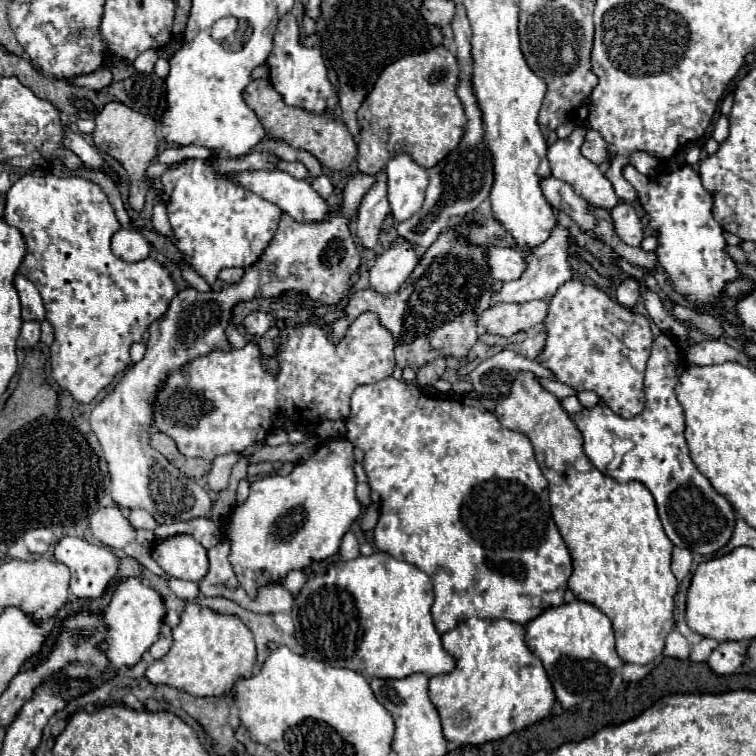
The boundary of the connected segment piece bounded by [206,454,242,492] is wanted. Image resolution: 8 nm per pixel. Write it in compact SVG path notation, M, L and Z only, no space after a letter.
M224 454L224 456L214 458L212 468L210 468L210 472L206 474L210 490L220 492L220 490L226 488L226 484L228 484L228 474L230 474L232 466L234 466L240 458L242 458L240 454Z

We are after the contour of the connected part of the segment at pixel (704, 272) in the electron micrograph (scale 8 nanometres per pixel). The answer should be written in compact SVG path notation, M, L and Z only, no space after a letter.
M634 166L624 168L626 180L636 188L644 210L650 216L650 226L658 230L660 246L656 256L674 284L674 290L698 304L716 304L722 296L722 284L734 280L738 270L728 254L724 254L722 228L712 218L712 196L700 182L692 166L684 166L672 174L662 174L656 180L642 176Z

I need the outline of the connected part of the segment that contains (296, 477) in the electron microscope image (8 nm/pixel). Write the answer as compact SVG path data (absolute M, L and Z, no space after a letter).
M338 438L338 440L328 440L324 442L306 462L302 464L296 464L294 470L288 474L288 476L266 476L262 480L256 480L250 484L250 496L248 500L240 506L240 508L234 508L228 524L226 524L226 532L224 536L230 538L232 542L232 554L230 554L230 562L234 566L234 572L236 572L236 578L240 582L240 586L250 594L254 596L258 592L258 588L262 586L268 586L268 584L276 584L276 582L282 582L282 578L290 572L290 570L302 570L306 566L310 566L312 562L320 562L320 560L326 560L330 556L334 556L338 550L340 550L340 542L342 542L342 536L350 530L350 524L358 518L360 514L360 502L356 500L356 476L354 476L354 446L352 442L348 442L346 438Z

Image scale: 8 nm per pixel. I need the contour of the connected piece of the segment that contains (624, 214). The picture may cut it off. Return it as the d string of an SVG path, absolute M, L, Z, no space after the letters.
M620 202L616 208L612 208L610 214L614 220L614 228L618 228L618 236L622 236L622 240L630 246L640 246L644 240L644 224L634 206Z

